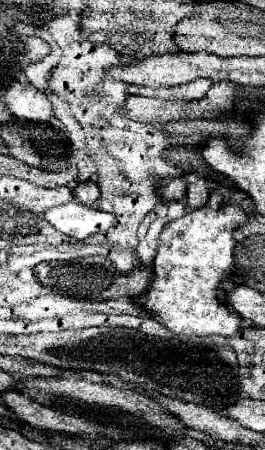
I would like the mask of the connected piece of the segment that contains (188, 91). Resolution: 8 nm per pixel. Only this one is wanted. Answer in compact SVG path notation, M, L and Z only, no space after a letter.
M199 79L199 81L191 81L185 85L177 85L177 87L161 87L161 89L149 89L149 87L141 87L139 95L145 97L161 97L161 99L183 99L183 101L199 101L207 95L207 91L211 89L211 81L209 79Z

